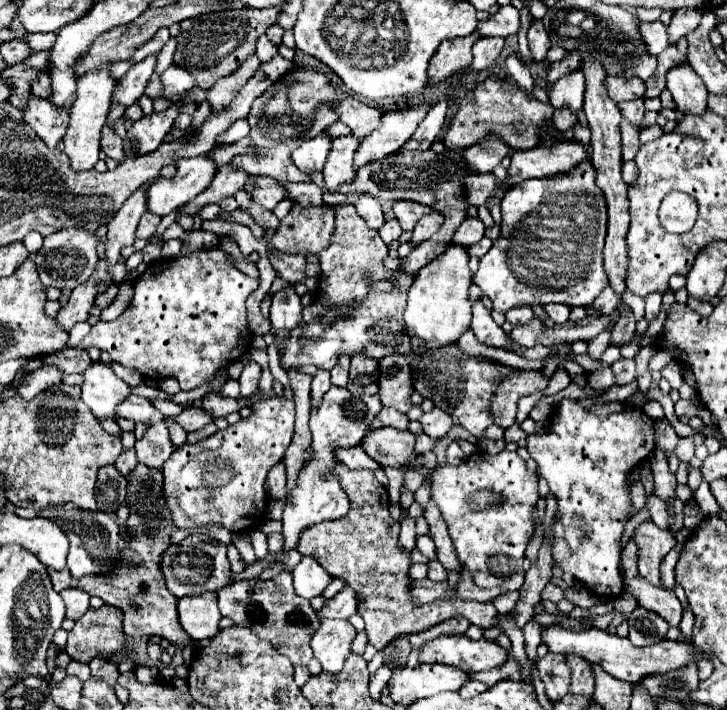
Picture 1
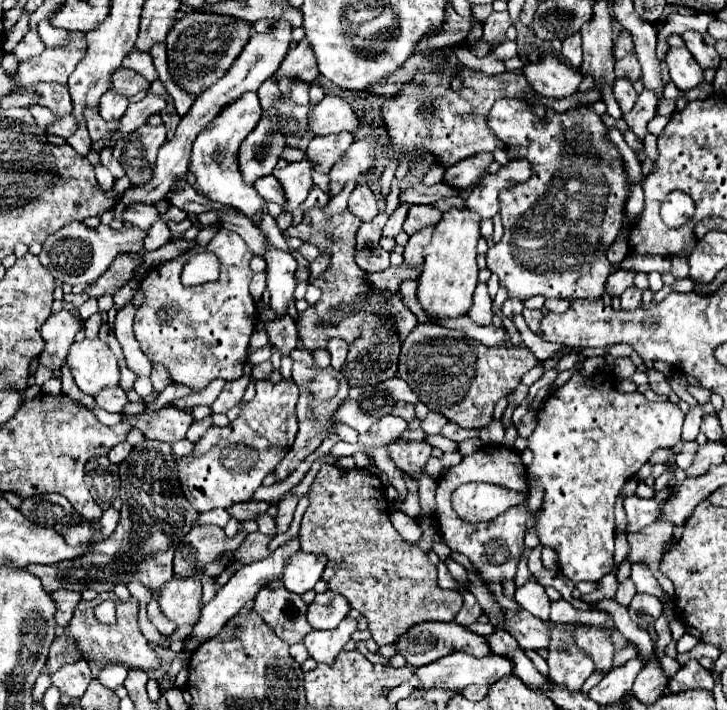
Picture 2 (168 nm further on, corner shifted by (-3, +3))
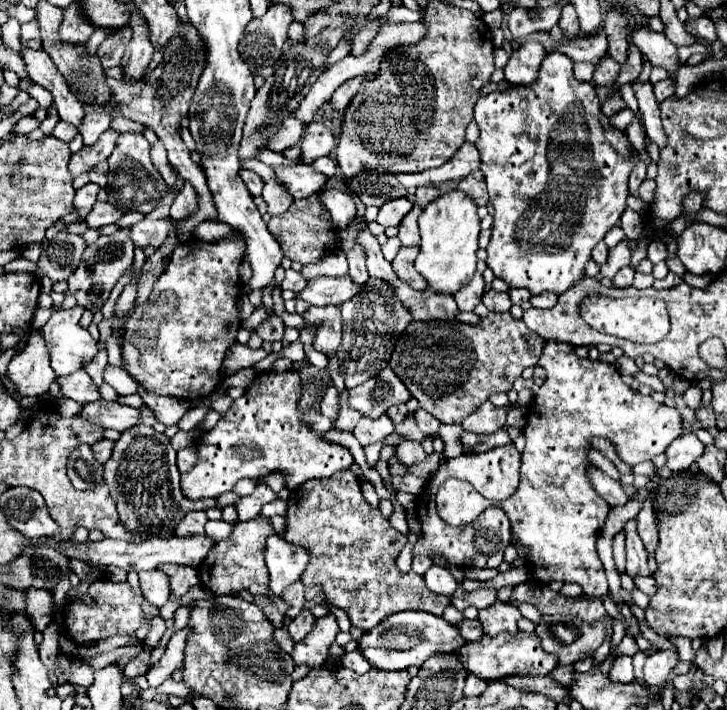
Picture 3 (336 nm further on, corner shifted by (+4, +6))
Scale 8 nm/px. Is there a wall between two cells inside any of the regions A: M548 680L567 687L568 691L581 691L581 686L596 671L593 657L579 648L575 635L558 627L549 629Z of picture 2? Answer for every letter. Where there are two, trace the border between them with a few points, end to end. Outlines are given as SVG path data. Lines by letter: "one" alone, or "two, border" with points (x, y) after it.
A: one

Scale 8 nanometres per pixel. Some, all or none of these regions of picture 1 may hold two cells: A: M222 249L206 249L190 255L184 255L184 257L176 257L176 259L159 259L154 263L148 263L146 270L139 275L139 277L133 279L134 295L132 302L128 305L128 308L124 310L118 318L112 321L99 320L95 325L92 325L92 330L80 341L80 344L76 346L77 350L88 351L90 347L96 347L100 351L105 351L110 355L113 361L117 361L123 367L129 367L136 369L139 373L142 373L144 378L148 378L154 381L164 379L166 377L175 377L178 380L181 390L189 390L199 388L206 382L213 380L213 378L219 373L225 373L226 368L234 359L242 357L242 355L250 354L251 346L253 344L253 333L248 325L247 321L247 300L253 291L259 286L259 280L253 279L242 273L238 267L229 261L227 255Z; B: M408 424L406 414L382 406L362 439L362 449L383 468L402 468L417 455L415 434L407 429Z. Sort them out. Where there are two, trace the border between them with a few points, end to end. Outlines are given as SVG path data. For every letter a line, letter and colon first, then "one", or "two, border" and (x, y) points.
A: one
B: two, border (406, 429), (396, 429), (393, 426), (387, 425), (370, 430)

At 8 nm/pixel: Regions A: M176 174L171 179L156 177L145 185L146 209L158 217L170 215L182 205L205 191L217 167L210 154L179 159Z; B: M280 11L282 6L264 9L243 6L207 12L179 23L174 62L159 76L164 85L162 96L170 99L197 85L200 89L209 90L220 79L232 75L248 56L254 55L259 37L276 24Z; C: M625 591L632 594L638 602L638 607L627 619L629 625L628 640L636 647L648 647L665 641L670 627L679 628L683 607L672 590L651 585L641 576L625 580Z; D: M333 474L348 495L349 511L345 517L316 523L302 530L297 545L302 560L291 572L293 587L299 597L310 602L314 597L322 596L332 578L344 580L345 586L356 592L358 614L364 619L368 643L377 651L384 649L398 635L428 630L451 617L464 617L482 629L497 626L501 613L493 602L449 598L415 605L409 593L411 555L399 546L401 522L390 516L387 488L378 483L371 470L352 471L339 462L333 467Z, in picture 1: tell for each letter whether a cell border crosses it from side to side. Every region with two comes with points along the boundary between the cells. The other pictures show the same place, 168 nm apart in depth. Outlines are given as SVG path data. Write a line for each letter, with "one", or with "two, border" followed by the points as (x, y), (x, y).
A: one
B: two, border (174, 62), (183, 66), (192, 75), (197, 84)
C: two, border (639, 606), (641, 605), (659, 614), (670, 626)
D: two, border (302, 556), (311, 556), (333, 577)

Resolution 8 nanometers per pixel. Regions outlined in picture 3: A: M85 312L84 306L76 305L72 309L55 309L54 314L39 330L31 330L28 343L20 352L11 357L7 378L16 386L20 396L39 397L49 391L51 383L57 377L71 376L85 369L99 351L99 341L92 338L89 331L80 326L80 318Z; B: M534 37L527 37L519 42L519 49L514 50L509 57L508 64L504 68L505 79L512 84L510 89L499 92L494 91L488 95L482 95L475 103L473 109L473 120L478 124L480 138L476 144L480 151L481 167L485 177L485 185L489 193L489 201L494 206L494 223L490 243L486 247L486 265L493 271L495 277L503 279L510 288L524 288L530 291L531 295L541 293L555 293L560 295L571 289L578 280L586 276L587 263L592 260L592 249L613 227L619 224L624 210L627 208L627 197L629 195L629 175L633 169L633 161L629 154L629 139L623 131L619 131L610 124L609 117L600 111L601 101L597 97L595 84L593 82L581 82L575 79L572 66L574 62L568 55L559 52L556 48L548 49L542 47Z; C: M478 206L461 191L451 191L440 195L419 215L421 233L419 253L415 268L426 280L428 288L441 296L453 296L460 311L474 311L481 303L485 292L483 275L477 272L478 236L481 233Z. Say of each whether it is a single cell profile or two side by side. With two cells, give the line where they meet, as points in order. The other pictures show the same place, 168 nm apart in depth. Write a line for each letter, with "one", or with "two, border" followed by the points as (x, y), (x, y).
A: two, border (39, 330), (47, 345), (51, 369), (57, 376)
B: two, border (549, 50), (539, 66), (538, 78), (533, 83), (525, 86), (512, 86)
C: two, border (476, 271), (467, 284), (454, 296)

